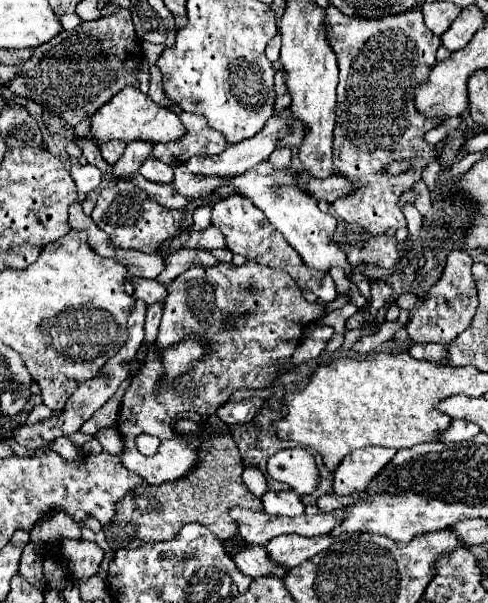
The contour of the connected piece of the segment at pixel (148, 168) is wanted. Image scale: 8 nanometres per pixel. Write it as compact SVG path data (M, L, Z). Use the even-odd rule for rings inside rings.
M152 156L142 164L140 174L150 182L160 182L160 184L170 184L174 180L174 168Z

